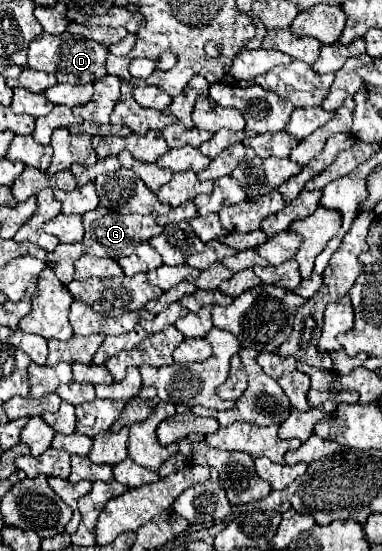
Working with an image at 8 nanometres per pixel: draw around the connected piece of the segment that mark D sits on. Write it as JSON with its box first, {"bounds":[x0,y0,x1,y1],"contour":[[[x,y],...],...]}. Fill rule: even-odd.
{"bounds":[27,32,109,84],"contour":[[[43,32],[29,44],[27,66],[33,70],[43,70],[43,72],[55,74],[57,80],[65,82],[65,84],[89,84],[89,82],[97,82],[103,76],[107,76],[107,70],[105,70],[107,54],[109,54],[107,48],[103,48],[101,44],[95,44],[93,40],[87,40],[83,36],[75,36],[71,32],[63,32],[59,36]]]}

